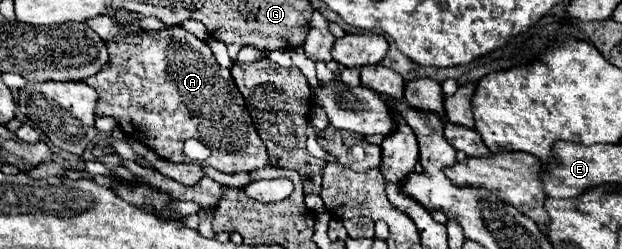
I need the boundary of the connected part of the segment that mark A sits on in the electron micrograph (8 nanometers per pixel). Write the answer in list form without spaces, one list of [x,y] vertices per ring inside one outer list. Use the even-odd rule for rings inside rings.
[[[181,26],[143,32],[139,36],[131,34],[127,36],[127,40],[123,38],[107,42],[107,52],[109,52],[109,64],[101,68],[101,72],[85,80],[99,92],[95,116],[115,118],[125,136],[129,138],[139,136],[141,144],[155,150],[159,158],[169,162],[187,162],[183,142],[187,138],[195,138],[211,150],[211,156],[205,162],[201,162],[201,166],[211,166],[225,174],[235,174],[243,170],[251,172],[269,166],[265,146],[255,132],[255,126],[249,118],[243,96],[233,82],[231,72],[227,68],[219,68],[211,48],[195,34],[187,32]]]

